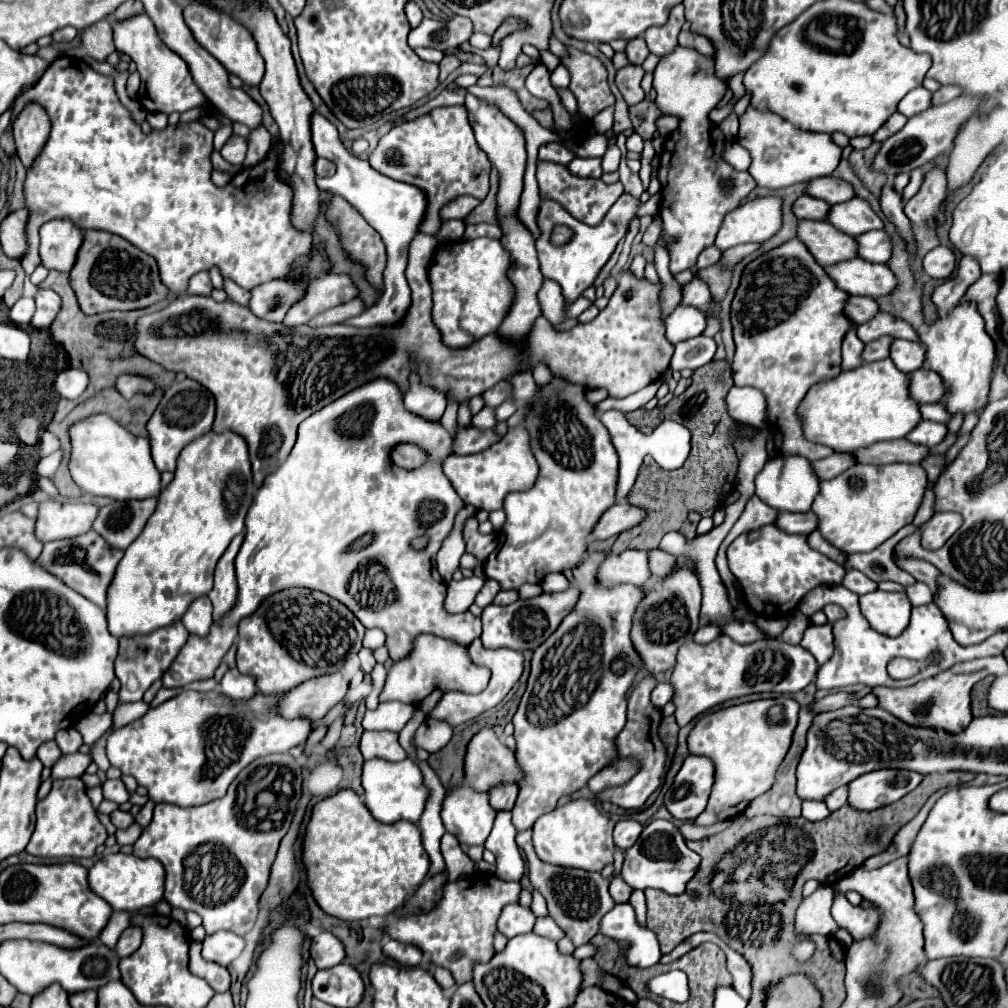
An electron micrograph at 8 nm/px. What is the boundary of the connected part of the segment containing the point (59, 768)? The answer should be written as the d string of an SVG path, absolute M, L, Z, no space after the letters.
M87 754L63 755L63 758L51 770L51 780L81 776L89 764L91 764L91 756Z

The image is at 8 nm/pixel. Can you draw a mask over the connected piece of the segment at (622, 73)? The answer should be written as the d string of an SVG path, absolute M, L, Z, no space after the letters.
M627 64L627 66L623 66L621 70L617 70L615 84L617 84L621 96L625 98L625 102L627 102L629 106L633 106L633 104L637 104L637 102L641 102L641 100L645 98L643 90L641 90L641 86L639 86L643 74L645 74L643 68L641 68L641 66L633 66L633 64Z

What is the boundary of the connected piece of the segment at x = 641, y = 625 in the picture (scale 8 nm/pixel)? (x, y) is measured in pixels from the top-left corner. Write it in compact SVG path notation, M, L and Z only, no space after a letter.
M675 568L659 590L649 592L649 596L637 608L631 630L633 644L645 660L645 670L649 670L651 674L659 674L675 666L677 650L685 642L691 642L693 634L699 630L699 608L701 586L693 568Z

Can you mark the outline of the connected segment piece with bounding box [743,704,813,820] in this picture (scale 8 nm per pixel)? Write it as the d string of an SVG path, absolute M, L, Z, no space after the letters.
M807 704L799 710L799 724L793 734L793 744L791 744L783 764L777 770L777 782L773 784L773 788L767 794L763 794L755 802L751 802L751 806L743 812L745 820L759 816L759 814L787 816L787 818L801 816L801 800L795 794L795 782L797 782L795 768L797 768L799 756L803 754L803 748L805 748L807 730L813 722L813 716L811 716L811 712L807 712L807 708L811 708L811 704Z

